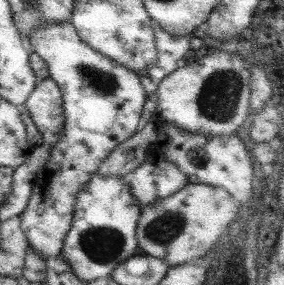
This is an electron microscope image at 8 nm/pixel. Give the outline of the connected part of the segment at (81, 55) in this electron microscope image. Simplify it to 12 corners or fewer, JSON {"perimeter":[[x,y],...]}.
{"perimeter":[[70,21],[27,36],[67,119],[20,215],[27,243],[62,251],[78,192],[137,132],[139,74]]}

